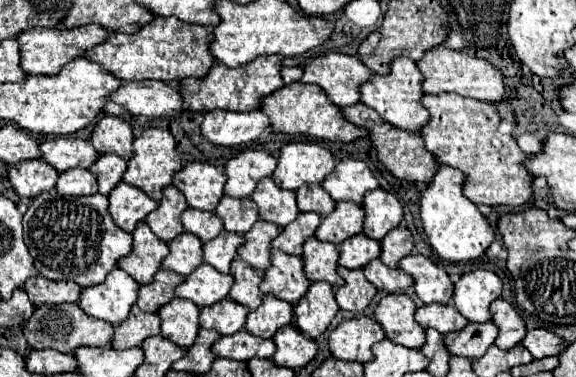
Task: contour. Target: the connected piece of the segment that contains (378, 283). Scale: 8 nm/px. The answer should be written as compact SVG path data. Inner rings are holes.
M373 260L363 268L365 278L379 290L385 292L399 292L399 290L407 290L409 286L413 286L413 278L401 270L393 270L387 268L381 260Z

